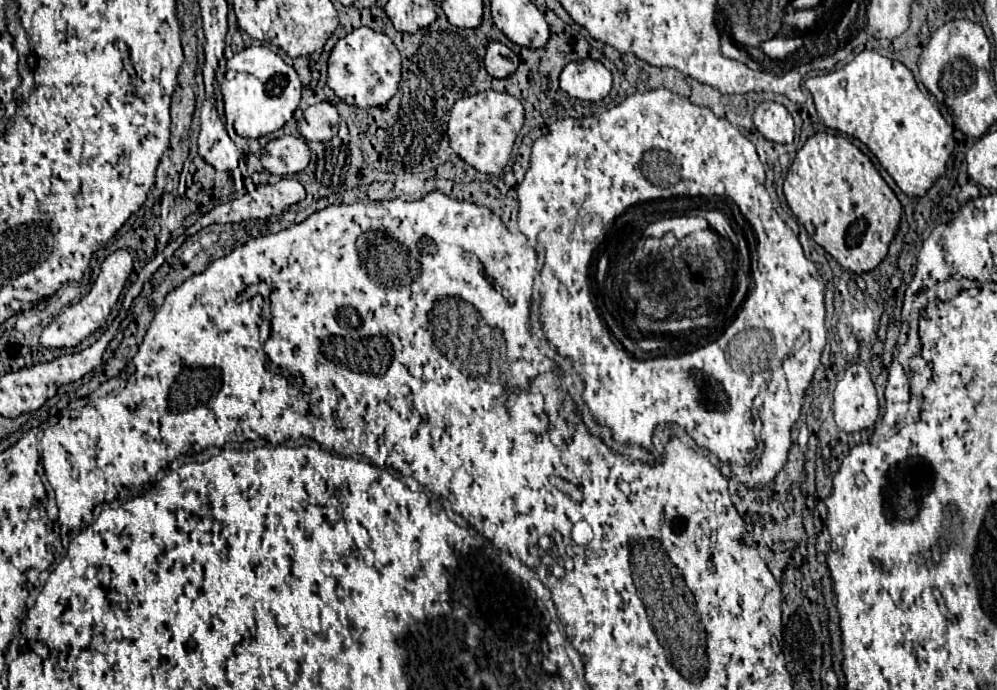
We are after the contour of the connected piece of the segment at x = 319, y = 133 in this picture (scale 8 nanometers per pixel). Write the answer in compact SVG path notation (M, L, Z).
M320 102L304 110L304 118L298 124L298 132L312 142L328 142L338 128L338 112L330 102Z

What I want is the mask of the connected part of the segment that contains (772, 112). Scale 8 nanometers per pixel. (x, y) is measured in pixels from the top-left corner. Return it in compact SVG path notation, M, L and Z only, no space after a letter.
M762 102L754 112L754 126L758 132L772 142L792 144L794 120L788 110L778 102Z

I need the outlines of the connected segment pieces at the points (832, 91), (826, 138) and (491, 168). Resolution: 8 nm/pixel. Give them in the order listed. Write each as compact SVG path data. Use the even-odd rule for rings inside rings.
M864 50L844 68L830 72L830 74L808 78L804 86L810 90L816 112L820 114L824 126L838 130L842 134L854 136L860 142L864 142L870 148L870 152L878 158L882 168L894 178L894 182L904 194L924 196L926 190L930 190L932 184L944 174L946 162L954 150L952 128L942 118L936 100L920 92L912 72L902 62L884 58L876 50Z
M814 134L794 158L784 180L790 210L808 234L850 272L864 274L876 268L900 224L902 206L874 168L870 158L840 134Z
M486 90L456 102L450 110L448 138L450 148L482 174L500 174L510 160L512 146L524 124L522 104L506 92Z

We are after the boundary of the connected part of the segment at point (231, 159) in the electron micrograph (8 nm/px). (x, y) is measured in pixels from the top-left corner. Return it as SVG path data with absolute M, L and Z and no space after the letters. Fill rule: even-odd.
M212 80L208 82L206 100L200 112L200 134L198 134L198 154L210 162L216 170L236 170L240 160L240 150L234 148L226 132L225 124L216 114Z

